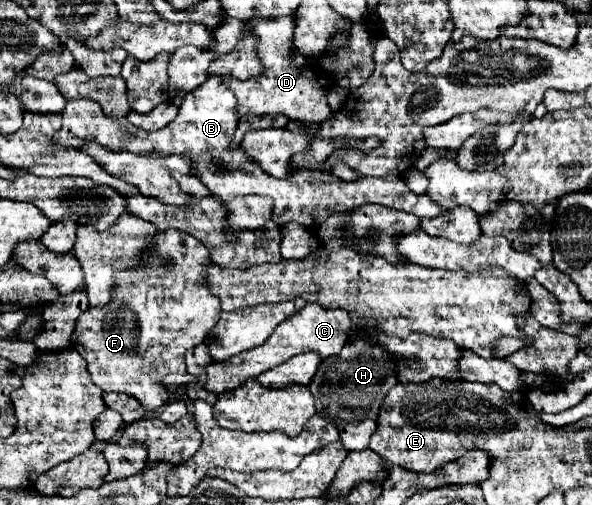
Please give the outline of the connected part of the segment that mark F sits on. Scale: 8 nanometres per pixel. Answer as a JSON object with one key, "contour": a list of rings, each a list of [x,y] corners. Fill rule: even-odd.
{"contour":[[[158,232],[156,246],[154,250],[144,254],[144,262],[150,266],[116,272],[114,300],[110,304],[102,308],[88,308],[80,314],[76,330],[72,334],[72,348],[86,358],[88,372],[94,384],[98,384],[102,390],[126,392],[138,398],[146,412],[158,412],[180,390],[180,386],[162,386],[164,376],[170,372],[186,372],[184,354],[204,342],[208,332],[216,326],[220,316],[220,300],[208,290],[206,266],[210,264],[210,258],[206,246],[202,246],[200,240],[194,240],[184,232]],[[160,260],[168,260],[172,262],[172,266],[160,268]]]}

